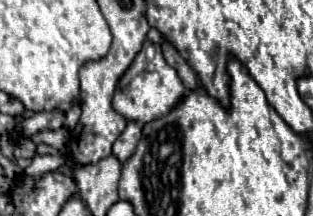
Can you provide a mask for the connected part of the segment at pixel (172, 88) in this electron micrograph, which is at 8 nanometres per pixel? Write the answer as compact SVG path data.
M160 49L156 51L156 57L146 63L144 53L140 53L130 69L122 75L118 81L118 89L114 93L114 109L126 119L126 121L140 121L150 123L150 119L158 119L158 115L166 115L166 111L172 111L186 95L186 87L182 85L176 71L164 61Z

